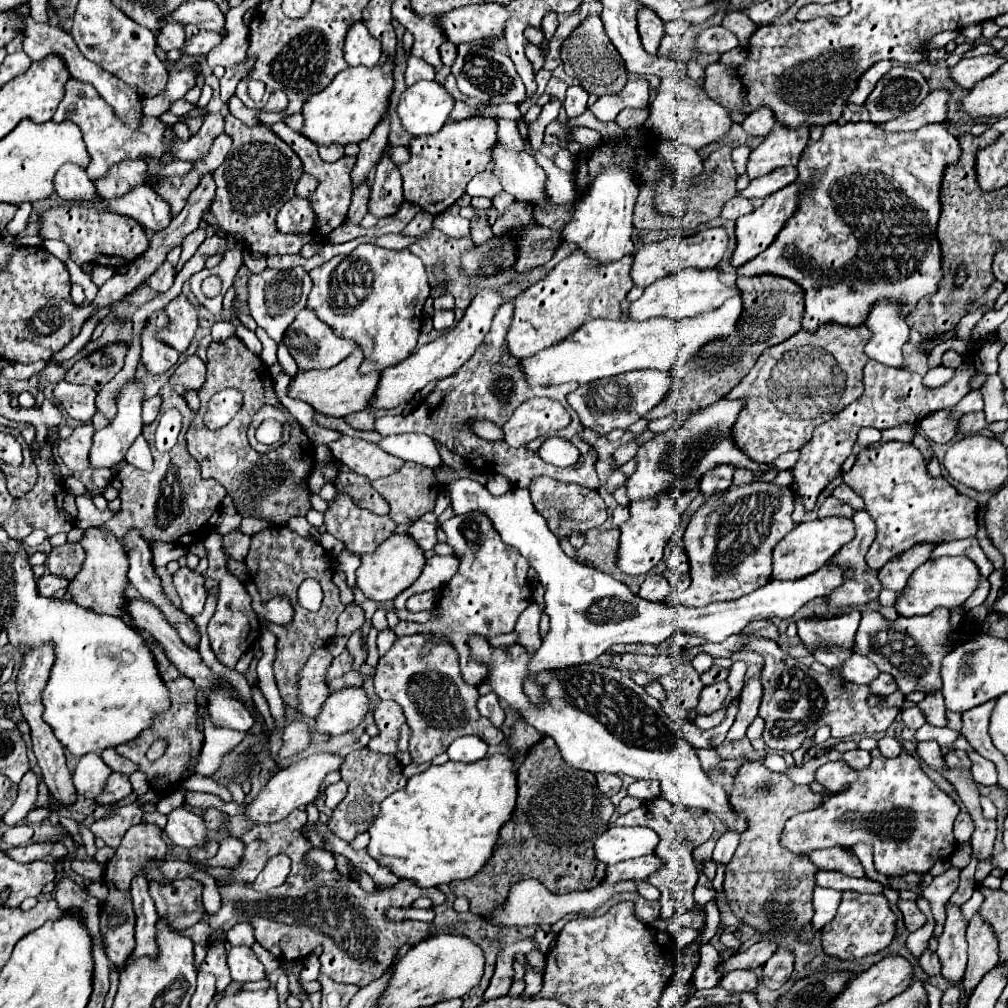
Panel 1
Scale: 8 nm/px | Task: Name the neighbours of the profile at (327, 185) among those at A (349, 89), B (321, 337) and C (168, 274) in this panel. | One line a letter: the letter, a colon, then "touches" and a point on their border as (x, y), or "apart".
A: touches (307, 139)
B: apart
C: apart

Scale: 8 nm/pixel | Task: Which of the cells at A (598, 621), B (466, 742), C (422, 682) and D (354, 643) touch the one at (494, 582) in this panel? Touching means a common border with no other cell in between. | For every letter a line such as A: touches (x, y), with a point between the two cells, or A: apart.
A: touches (497, 533)
B: apart
C: touches (459, 666)
D: apart

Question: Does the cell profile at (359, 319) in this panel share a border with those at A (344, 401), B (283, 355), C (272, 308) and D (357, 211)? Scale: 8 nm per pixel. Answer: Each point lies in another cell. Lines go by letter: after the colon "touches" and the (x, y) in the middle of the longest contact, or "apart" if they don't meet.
A: touches (360, 363)
B: apart
C: touches (310, 289)
D: apart

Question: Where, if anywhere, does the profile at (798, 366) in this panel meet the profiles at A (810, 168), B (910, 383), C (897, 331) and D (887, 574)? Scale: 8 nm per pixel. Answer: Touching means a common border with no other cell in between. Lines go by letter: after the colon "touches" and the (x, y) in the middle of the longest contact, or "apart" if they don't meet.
A: touches (831, 323)
B: touches (843, 408)
C: touches (868, 341)
D: apart

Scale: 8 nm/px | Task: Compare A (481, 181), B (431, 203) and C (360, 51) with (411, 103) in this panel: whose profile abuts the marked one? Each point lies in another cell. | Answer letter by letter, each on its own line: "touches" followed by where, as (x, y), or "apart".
A: apart
B: touches (432, 133)
C: apart

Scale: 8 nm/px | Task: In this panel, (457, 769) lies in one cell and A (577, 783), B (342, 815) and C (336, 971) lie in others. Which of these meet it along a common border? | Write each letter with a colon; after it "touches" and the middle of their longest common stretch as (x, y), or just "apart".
A: touches (496, 837)
B: touches (383, 800)
C: touches (416, 885)

